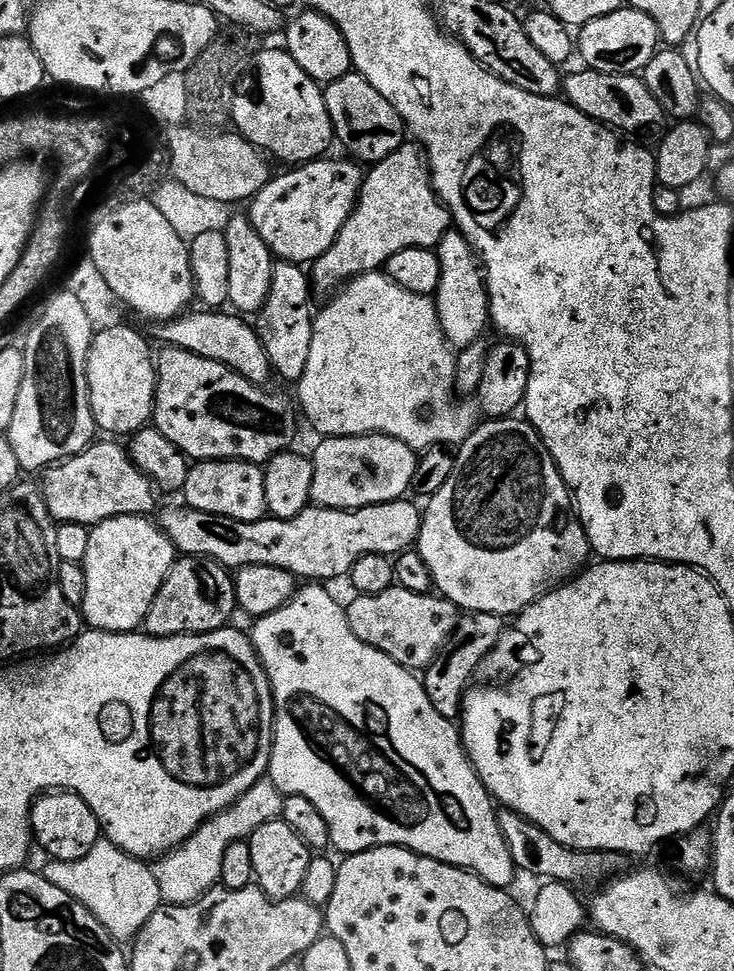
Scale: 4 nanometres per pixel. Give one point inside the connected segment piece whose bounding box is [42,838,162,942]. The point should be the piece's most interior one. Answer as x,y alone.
121,891

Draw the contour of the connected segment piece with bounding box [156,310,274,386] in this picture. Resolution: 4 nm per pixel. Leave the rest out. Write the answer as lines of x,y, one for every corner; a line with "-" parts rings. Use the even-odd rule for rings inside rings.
189,310
172,320
163,321
156,332
157,338
161,340
159,343
169,348
181,348
190,354
198,354
198,358
210,358
214,362
225,364
251,384
267,385
267,380
273,379
274,373
255,327
249,321
247,324
243,315
233,314
228,310
199,311

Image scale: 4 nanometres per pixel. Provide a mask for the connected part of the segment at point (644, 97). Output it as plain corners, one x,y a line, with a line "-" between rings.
579,70
563,77
562,96
574,105
579,112
591,120
597,120
620,134
648,132
666,120
662,106
654,94
645,86
639,75
623,76
622,74
602,74
591,70

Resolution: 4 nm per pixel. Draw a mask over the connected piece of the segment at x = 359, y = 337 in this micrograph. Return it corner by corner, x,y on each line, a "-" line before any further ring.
377,270
366,272
363,276
348,281
325,304
328,305
321,312
319,309
312,321
314,338
310,342
310,359
306,361
306,374
302,374
302,378
298,382
300,404
304,407
304,416
306,419
312,420
314,427
320,428
321,433
319,435
324,438
330,436
371,436
373,434
393,436
402,442
406,442
406,446
417,450
463,444
465,438
472,433
474,419
472,420
471,410
463,408
458,402
460,400
455,388
457,353
449,344
448,339
444,337
435,299
431,296
423,296
422,294
414,294
410,290
404,290
402,286
398,286
398,282
394,282
383,271

